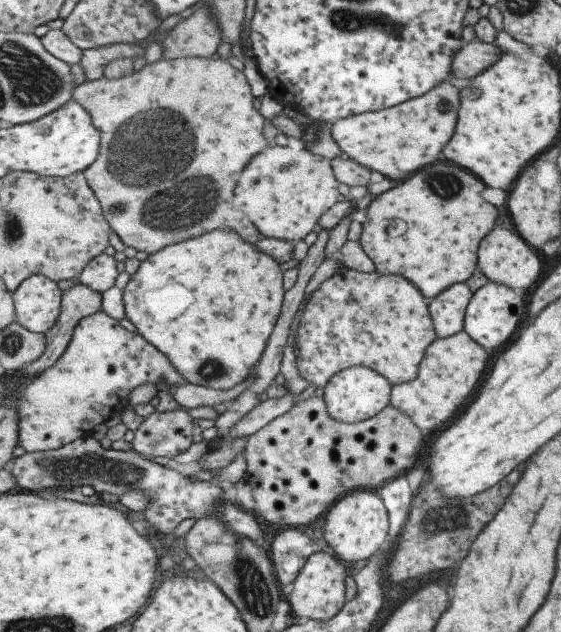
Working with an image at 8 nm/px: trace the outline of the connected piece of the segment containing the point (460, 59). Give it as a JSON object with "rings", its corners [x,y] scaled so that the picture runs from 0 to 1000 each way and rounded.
{"rings":[[[843,63],[836,70],[829,70],[811,89],[807,89],[807,101],[804,101],[804,123],[829,123],[840,127],[847,123],[854,114],[861,114],[865,108],[879,104],[879,98],[886,98],[893,79],[886,76],[886,70],[865,70],[857,63]]]}

